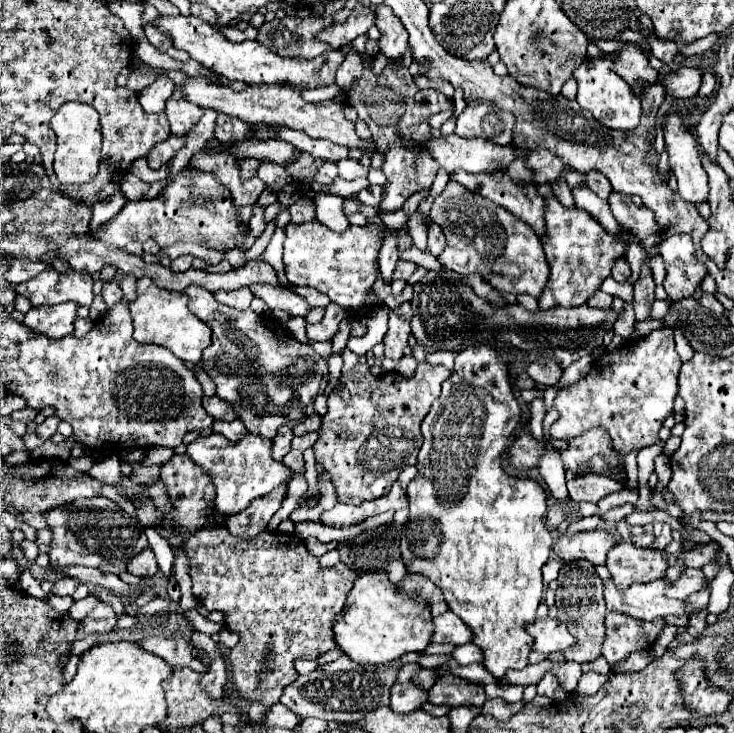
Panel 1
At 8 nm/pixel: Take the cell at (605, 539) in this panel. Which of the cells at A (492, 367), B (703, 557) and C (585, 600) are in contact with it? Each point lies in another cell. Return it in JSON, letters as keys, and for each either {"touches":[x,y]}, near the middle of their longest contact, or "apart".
{"A":{"touches":[552,548]},"B":"apart","C":{"touches":[581,558]}}

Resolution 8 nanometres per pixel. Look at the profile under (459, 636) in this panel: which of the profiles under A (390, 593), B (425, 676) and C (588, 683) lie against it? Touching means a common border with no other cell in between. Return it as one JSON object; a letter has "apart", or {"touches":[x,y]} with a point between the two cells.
{"A":{"touches":[433,629]},"B":"apart","C":"apart"}

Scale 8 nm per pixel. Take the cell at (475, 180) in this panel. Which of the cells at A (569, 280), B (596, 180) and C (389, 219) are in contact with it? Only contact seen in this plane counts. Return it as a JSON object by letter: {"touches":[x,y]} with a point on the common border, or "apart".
{"A":{"touches":[544,218]},"B":"apart","C":"apart"}

